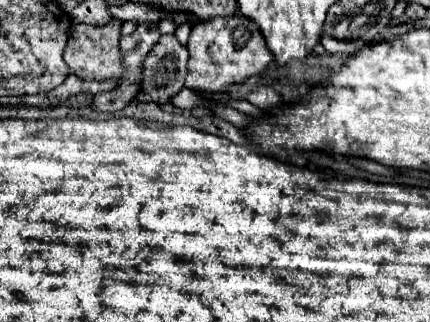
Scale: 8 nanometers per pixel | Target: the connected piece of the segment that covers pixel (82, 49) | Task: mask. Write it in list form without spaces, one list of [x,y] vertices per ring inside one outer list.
[[[84,23],[72,25],[68,45],[64,51],[64,61],[70,67],[70,73],[80,79],[124,79],[120,41],[102,37],[100,29],[92,39],[92,27]]]

